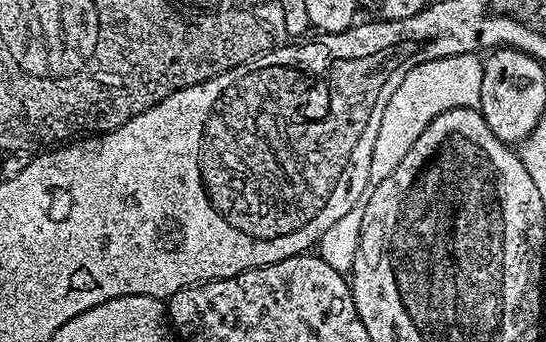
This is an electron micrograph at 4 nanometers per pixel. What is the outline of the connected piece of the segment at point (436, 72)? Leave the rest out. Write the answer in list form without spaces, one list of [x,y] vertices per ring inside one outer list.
[[[480,53],[427,60],[411,68],[403,84],[395,88],[395,96],[387,100],[387,112],[383,112],[383,124],[379,124],[379,140],[375,140],[375,152],[371,156],[372,181],[378,183],[387,180],[411,152],[422,132],[440,114],[464,106],[480,107],[484,71],[485,63]]]

